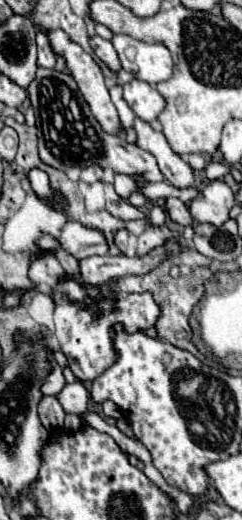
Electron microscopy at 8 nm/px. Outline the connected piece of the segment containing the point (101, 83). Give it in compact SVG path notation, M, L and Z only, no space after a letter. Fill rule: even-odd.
M50 30L48 32L48 38L50 38L50 44L52 44L52 50L56 54L62 54L66 58L66 66L70 70L70 74L74 76L84 100L88 102L94 118L100 122L100 126L104 128L104 132L108 134L120 134L122 132L122 124L120 124L120 118L118 118L118 112L116 112L116 106L112 104L110 100L110 94L108 94L108 88L106 88L106 80L104 80L104 74L100 70L100 66L92 60L90 54L86 54L76 42L72 42L62 30Z

